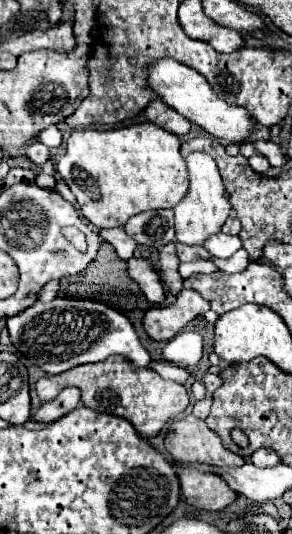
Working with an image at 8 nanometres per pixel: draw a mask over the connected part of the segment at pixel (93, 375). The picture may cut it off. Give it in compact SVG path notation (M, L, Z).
M110 357L102 363L88 363L88 365L64 371L60 375L42 377L36 383L36 393L42 401L50 401L64 387L70 387L70 385L80 389L82 403L86 407L100 413L110 413L110 415L128 419L144 439L154 437L166 425L168 419L180 415L188 407L188 389L184 385L162 379L150 367L144 367L144 369L134 367L124 357Z

